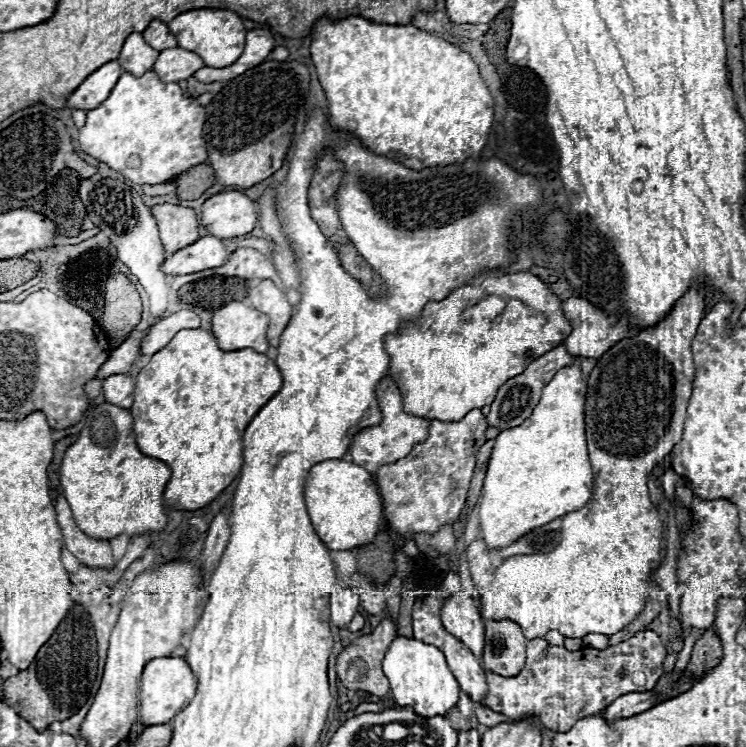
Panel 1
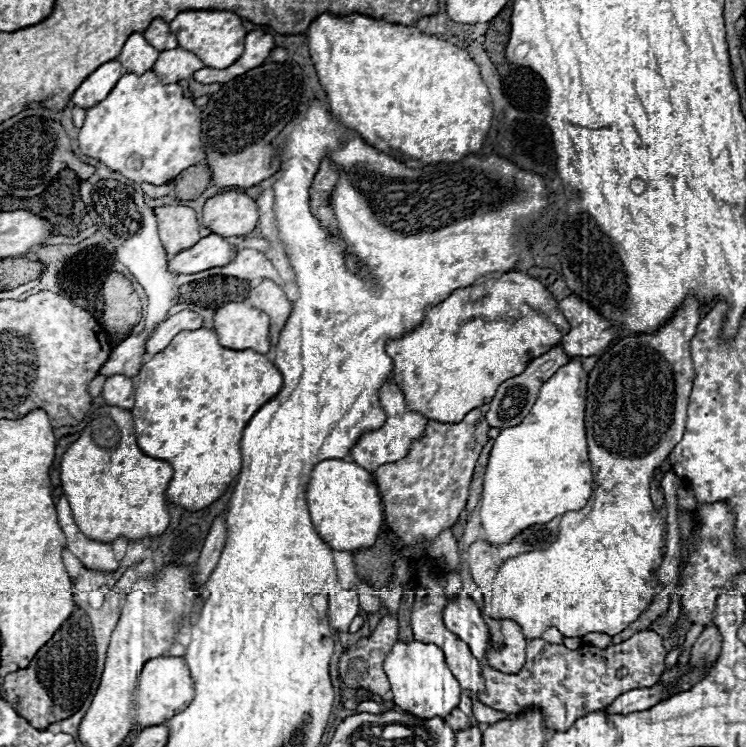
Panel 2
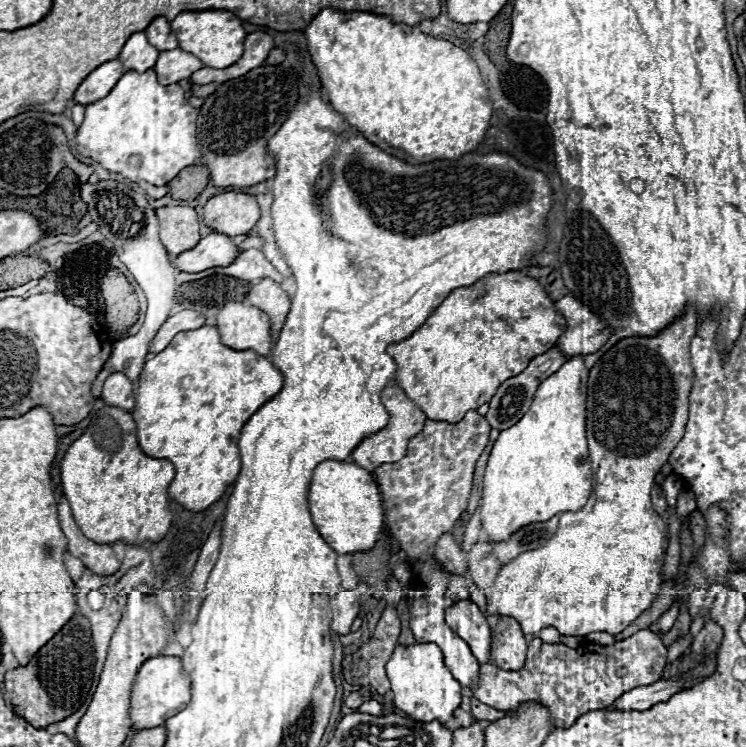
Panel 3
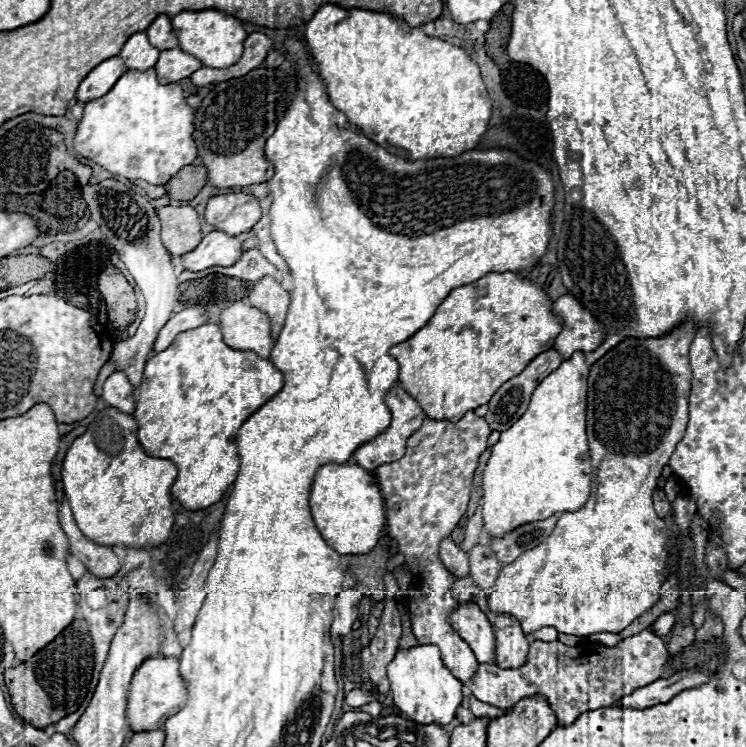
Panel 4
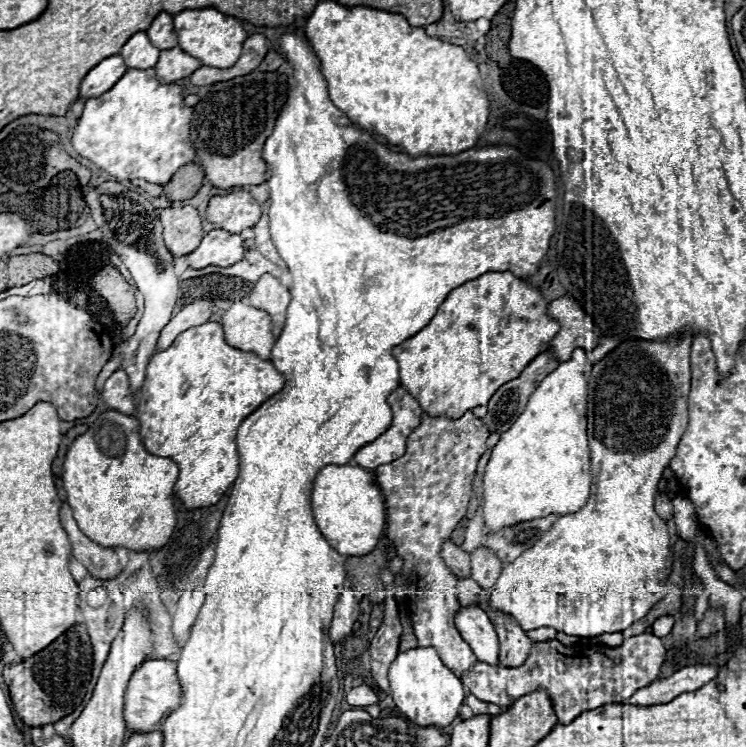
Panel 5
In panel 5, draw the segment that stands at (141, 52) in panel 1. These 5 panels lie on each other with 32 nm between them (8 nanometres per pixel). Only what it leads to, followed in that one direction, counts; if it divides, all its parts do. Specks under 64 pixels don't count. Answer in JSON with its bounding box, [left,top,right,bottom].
[120,32,158,70]

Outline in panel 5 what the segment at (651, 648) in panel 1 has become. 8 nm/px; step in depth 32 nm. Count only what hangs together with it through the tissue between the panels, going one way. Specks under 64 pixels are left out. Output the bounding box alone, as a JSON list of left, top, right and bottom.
[464,632,666,724]

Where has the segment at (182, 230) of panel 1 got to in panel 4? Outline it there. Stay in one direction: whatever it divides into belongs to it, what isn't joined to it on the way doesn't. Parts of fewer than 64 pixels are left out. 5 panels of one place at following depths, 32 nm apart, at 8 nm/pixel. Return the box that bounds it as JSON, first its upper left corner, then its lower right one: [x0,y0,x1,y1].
[158,206,202,256]

